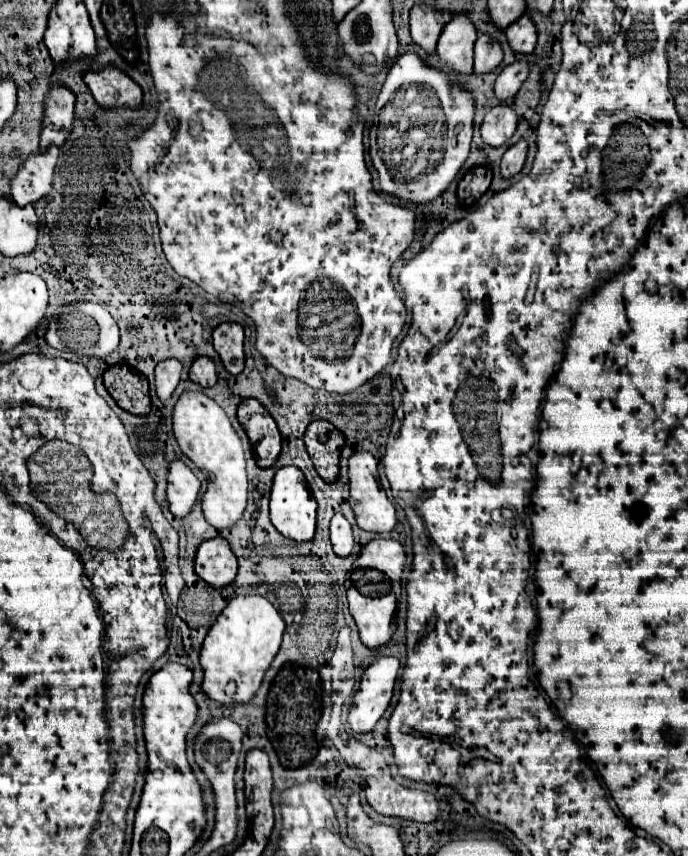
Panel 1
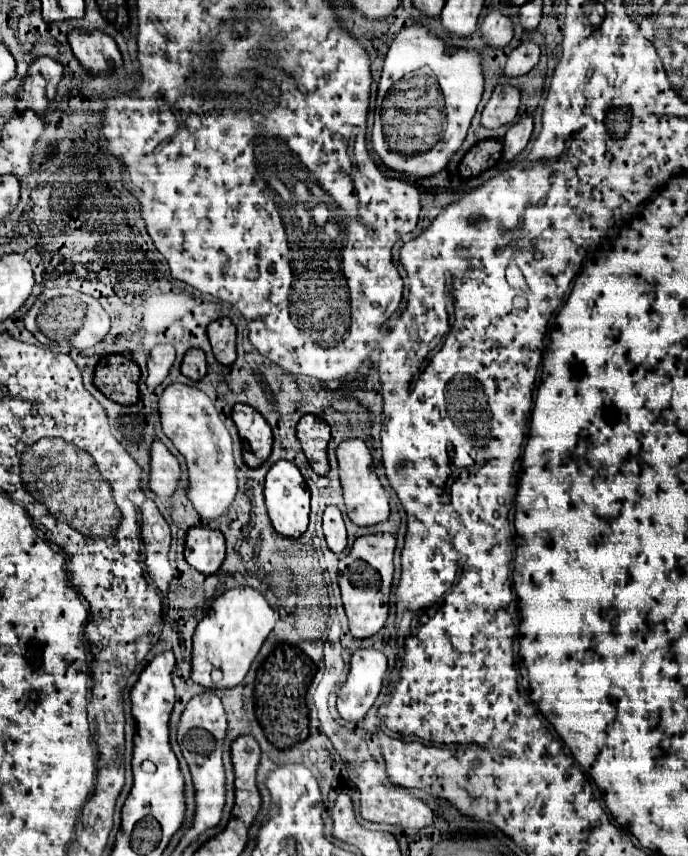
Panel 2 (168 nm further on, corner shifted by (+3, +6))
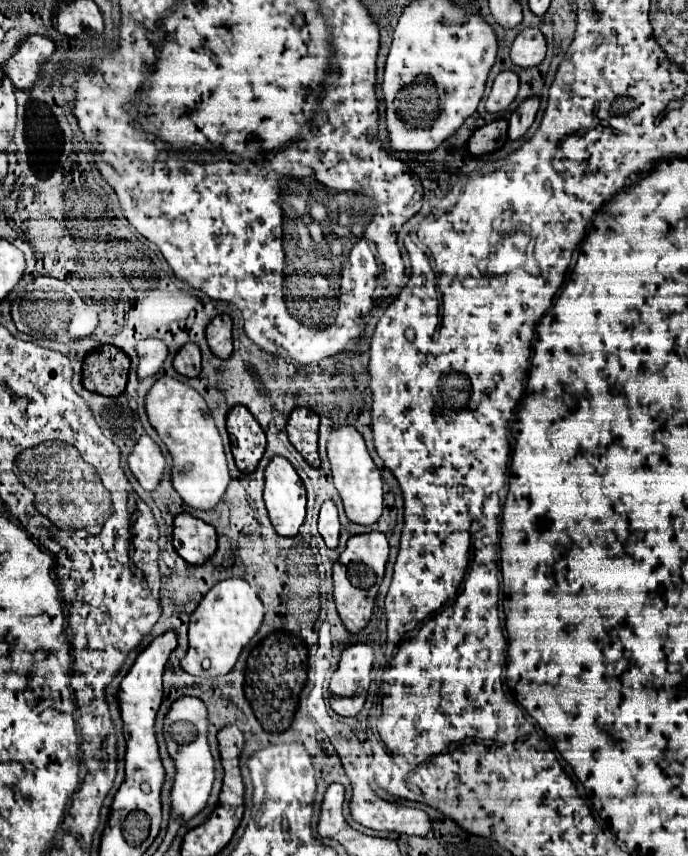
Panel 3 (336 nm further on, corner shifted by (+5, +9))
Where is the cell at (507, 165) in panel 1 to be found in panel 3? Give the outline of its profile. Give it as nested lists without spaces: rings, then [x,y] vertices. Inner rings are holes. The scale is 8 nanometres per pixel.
[[[534,95],[534,97],[528,97],[526,101],[522,101],[510,115],[510,121],[508,121],[508,137],[510,139],[518,139],[522,137],[528,127],[534,123],[534,117],[536,117],[536,111],[538,111],[538,105],[540,105],[540,97]]]

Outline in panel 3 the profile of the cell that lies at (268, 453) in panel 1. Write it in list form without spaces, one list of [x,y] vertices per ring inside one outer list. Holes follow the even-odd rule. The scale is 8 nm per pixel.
[[[236,405],[226,415],[226,429],[230,435],[236,467],[242,473],[252,473],[266,447],[266,435],[262,427],[246,407]]]

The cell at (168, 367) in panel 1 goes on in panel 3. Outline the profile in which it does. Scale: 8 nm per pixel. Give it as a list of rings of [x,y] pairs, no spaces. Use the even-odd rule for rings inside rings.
[[[144,339],[144,341],[138,341],[136,353],[138,353],[138,361],[140,361],[138,377],[144,379],[144,377],[154,375],[162,367],[162,363],[168,355],[168,349],[166,349],[164,341],[160,341],[160,339]]]

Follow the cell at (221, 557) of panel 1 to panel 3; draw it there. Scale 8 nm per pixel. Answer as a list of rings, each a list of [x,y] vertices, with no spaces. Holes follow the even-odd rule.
[[[180,513],[174,517],[172,545],[186,563],[200,565],[216,551],[216,531],[190,513]]]

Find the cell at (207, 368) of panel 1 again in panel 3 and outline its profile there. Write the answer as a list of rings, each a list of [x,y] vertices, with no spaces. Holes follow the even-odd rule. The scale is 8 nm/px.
[[[186,343],[174,357],[174,369],[184,377],[200,375],[200,349],[194,343]]]

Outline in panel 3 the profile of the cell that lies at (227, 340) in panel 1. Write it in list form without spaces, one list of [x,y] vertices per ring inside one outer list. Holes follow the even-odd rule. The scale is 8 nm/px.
[[[218,315],[206,327],[206,339],[212,353],[220,359],[232,355],[232,319],[228,315]]]

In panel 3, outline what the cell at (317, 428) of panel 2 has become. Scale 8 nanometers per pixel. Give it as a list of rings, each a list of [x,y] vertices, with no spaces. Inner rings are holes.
[[[296,407],[286,425],[286,433],[296,451],[306,459],[308,465],[320,467],[318,457],[318,415],[308,407]]]

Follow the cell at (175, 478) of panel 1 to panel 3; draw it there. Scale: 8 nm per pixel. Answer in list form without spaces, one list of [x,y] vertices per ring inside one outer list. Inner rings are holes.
[[[144,433],[128,457],[130,471],[146,491],[154,491],[162,479],[164,465],[166,465],[166,459],[160,453],[160,447]]]

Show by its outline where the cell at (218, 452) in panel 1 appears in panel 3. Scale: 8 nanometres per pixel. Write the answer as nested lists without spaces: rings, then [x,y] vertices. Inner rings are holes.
[[[160,377],[146,395],[146,415],[172,455],[172,487],[194,509],[212,509],[224,495],[230,475],[218,429],[202,395],[190,385]]]

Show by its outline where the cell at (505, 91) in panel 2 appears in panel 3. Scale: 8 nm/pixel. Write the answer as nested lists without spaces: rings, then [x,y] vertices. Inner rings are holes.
[[[502,71],[494,79],[492,91],[486,99],[486,109],[488,113],[498,113],[504,111],[516,97],[518,93],[518,75],[514,71]]]

